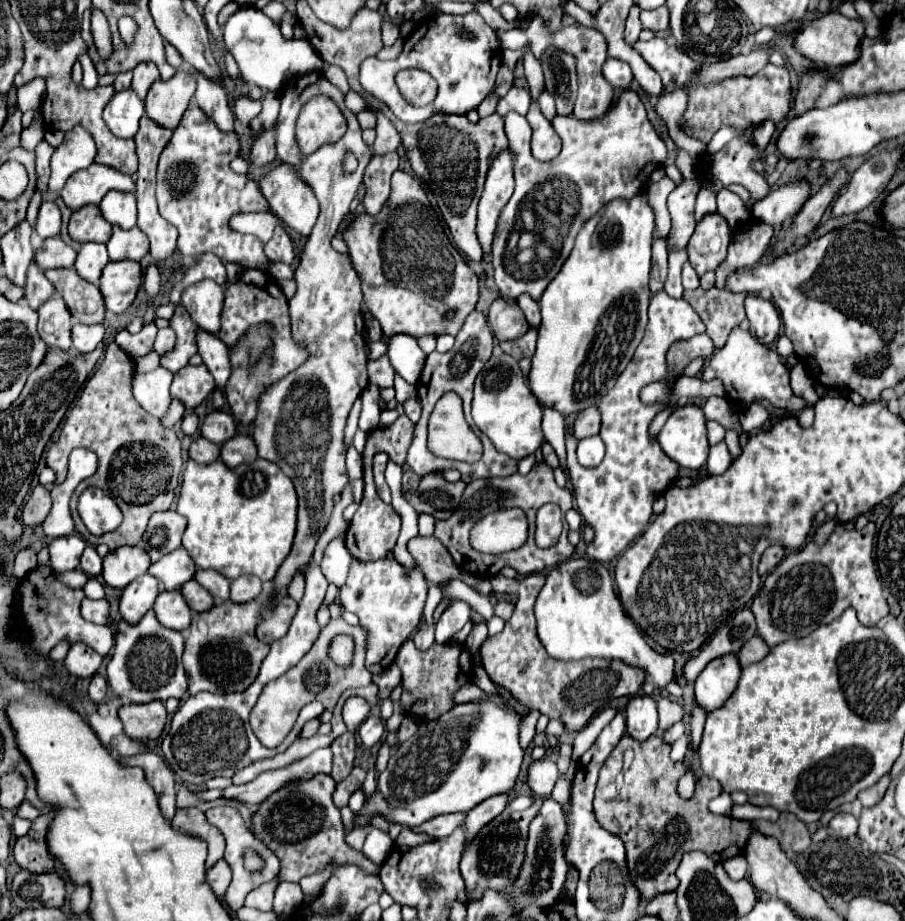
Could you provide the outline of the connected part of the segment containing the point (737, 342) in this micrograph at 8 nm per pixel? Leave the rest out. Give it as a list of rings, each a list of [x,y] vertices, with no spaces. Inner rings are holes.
[[[735,326],[727,338],[727,344],[715,350],[707,360],[701,380],[711,380],[711,378],[719,378],[725,386],[727,398],[731,398],[739,406],[747,406],[757,398],[767,398],[773,406],[787,408],[791,414],[799,414],[801,408],[807,406],[805,400],[799,402],[793,400],[795,396],[789,386],[789,368],[783,364],[779,354],[757,342],[743,326]]]

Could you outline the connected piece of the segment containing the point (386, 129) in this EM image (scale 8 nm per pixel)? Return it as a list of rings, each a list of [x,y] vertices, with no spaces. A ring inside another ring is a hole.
[[[371,110],[371,112],[373,112],[375,118],[377,118],[377,126],[375,126],[375,130],[377,130],[377,140],[375,140],[375,144],[371,146],[373,156],[375,156],[375,154],[385,154],[385,152],[397,150],[397,146],[401,144],[401,138],[399,138],[395,126],[391,124],[391,120],[389,120],[381,110]]]

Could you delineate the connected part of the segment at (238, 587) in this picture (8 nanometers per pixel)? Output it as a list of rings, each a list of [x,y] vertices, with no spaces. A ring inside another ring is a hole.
[[[241,576],[231,582],[231,600],[249,602],[261,594],[261,580],[253,576]]]

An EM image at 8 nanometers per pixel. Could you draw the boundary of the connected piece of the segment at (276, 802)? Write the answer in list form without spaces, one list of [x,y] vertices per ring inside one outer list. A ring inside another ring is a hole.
[[[315,774],[309,780],[295,780],[263,800],[259,810],[251,816],[253,836],[271,848],[281,862],[277,882],[299,882],[303,876],[321,870],[325,864],[337,866],[341,862],[357,862],[359,866],[365,866],[365,870],[379,874],[381,866],[375,866],[363,856],[363,852],[355,852],[345,844],[345,830],[343,822],[339,820],[339,808],[331,800],[333,790],[335,782],[329,774]]]

